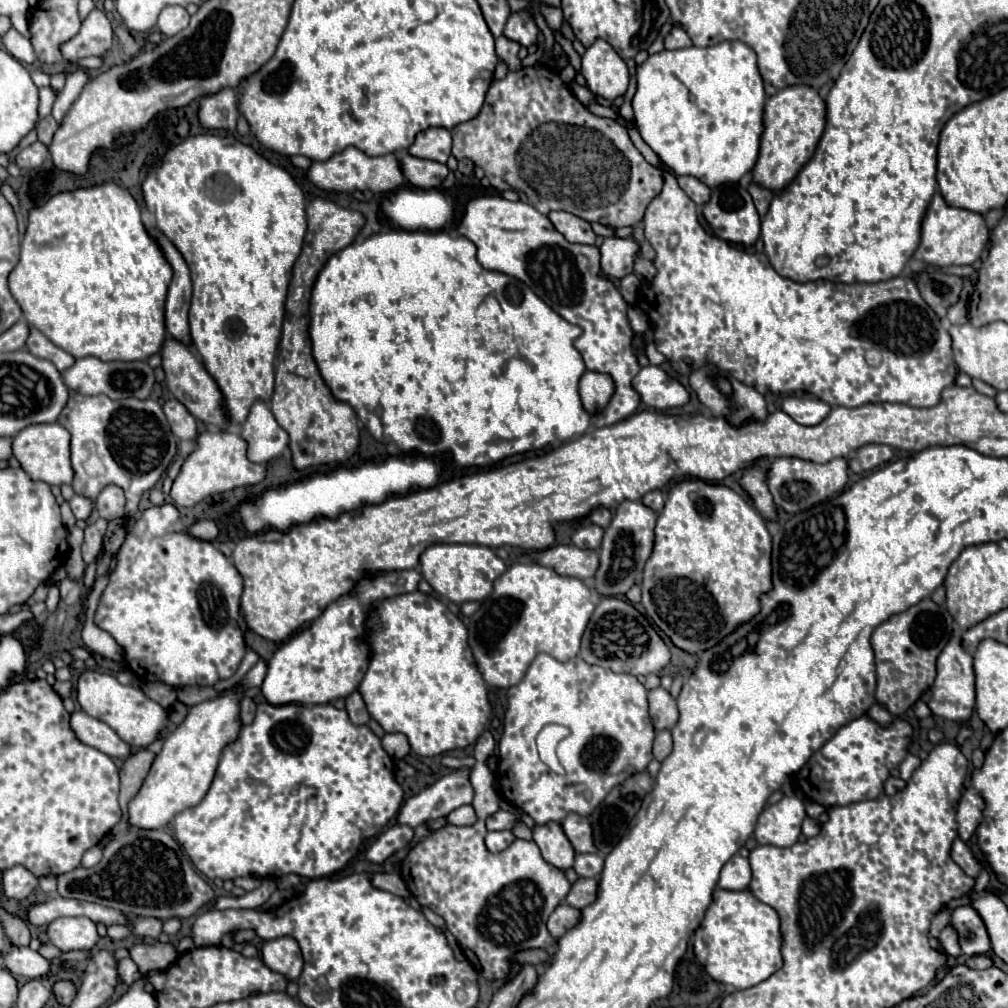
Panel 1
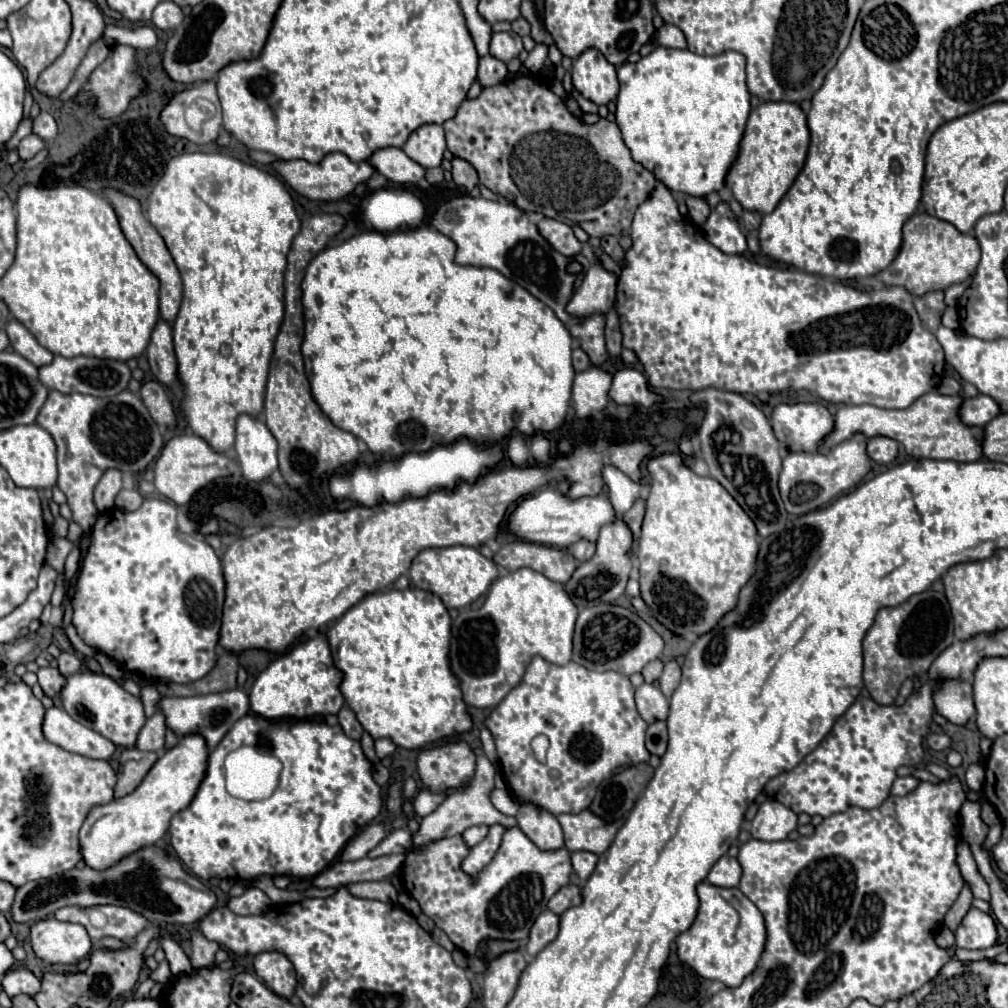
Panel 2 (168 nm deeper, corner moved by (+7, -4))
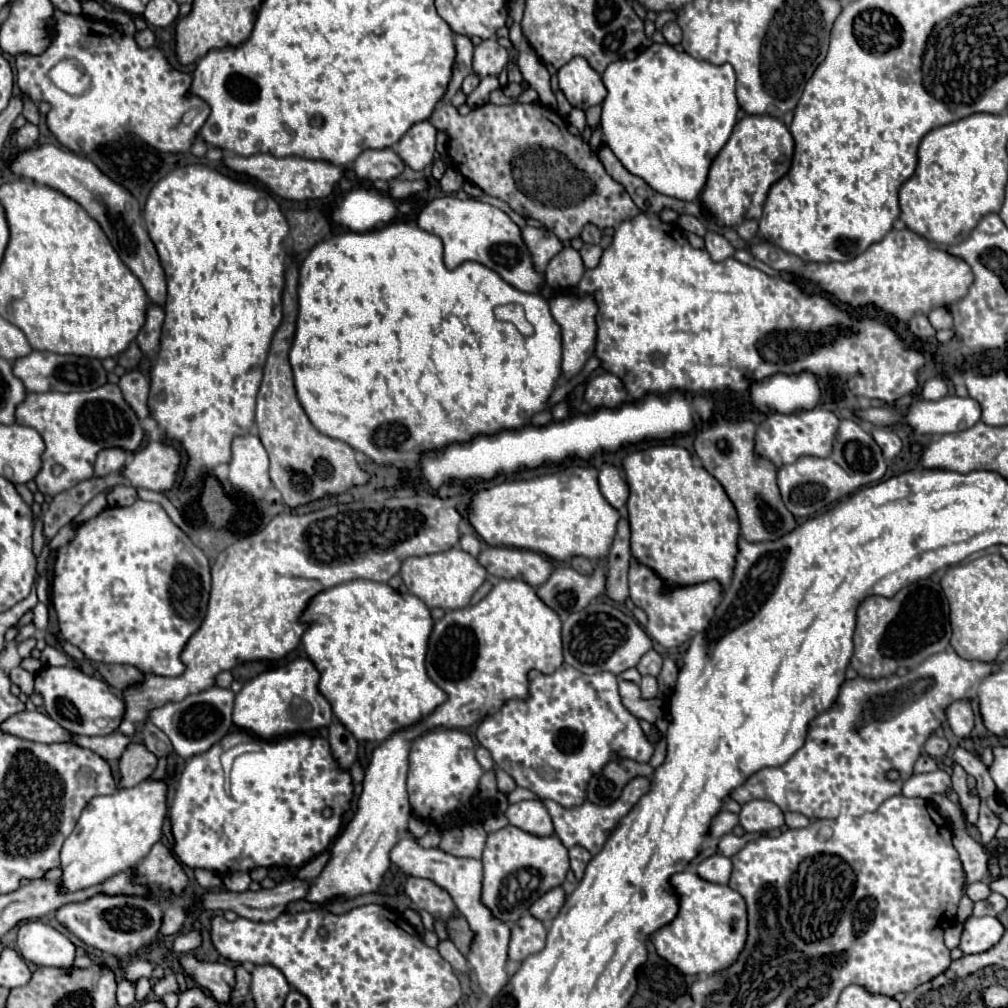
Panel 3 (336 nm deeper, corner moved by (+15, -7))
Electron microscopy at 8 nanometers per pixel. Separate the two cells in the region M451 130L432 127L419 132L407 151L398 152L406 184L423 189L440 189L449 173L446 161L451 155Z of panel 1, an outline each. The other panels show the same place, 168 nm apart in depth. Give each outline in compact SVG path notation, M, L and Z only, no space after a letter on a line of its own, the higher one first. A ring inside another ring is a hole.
M432 127L419 132L415 136L413 144L407 148L407 151L412 156L416 156L416 158L447 164L446 161L451 155L452 147L451 130L442 127Z
M408 151L398 152L398 161L406 184L423 189L440 189L449 173L446 164L416 158Z

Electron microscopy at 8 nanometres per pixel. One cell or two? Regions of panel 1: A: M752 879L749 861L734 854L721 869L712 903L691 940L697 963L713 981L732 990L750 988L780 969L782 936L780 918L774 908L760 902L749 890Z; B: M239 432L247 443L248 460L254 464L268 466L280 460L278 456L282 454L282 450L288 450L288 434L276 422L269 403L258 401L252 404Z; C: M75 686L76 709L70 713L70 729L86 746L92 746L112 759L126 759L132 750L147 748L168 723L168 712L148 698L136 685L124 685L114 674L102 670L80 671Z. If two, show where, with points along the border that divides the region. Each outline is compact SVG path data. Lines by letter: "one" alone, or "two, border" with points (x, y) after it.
A: two, border (717, 887), (735, 890), (748, 889)
B: one
C: two, border (77, 707), (93, 717), (101, 719), (132, 749)

